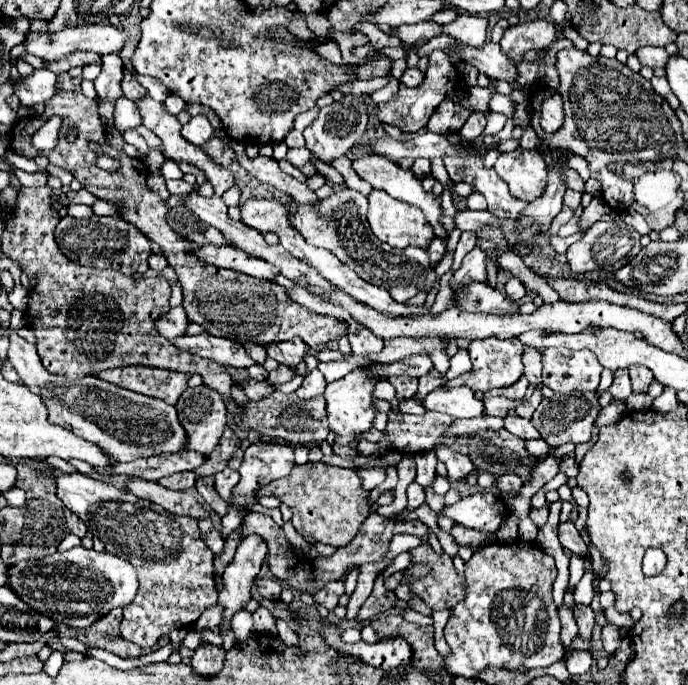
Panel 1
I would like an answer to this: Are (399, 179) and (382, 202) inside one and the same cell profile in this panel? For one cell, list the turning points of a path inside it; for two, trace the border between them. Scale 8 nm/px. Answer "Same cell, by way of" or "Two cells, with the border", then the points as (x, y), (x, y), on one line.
Two cells, with the border (372, 188), (378, 188), (397, 200), (402, 200), (420, 208), (424, 217), (432, 224), (434, 237)

